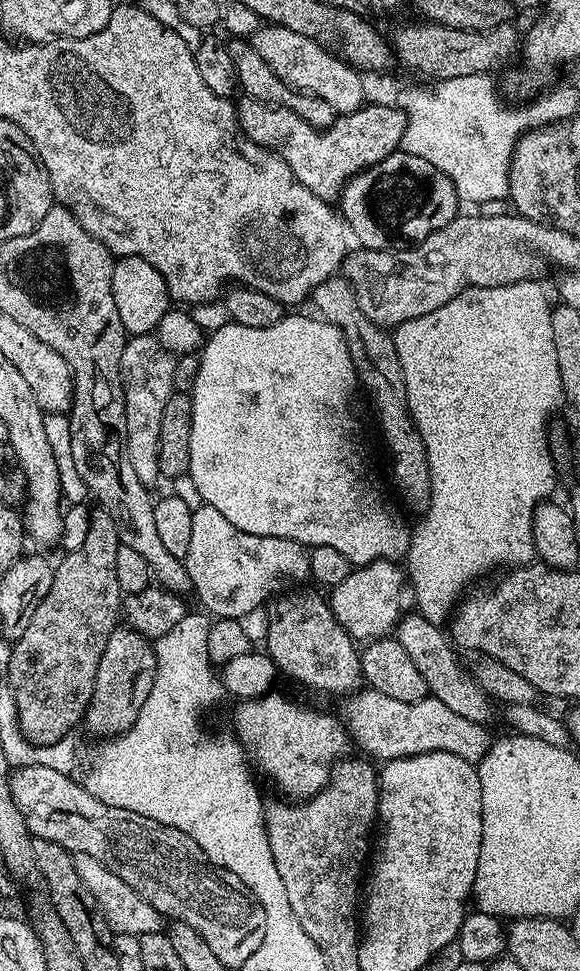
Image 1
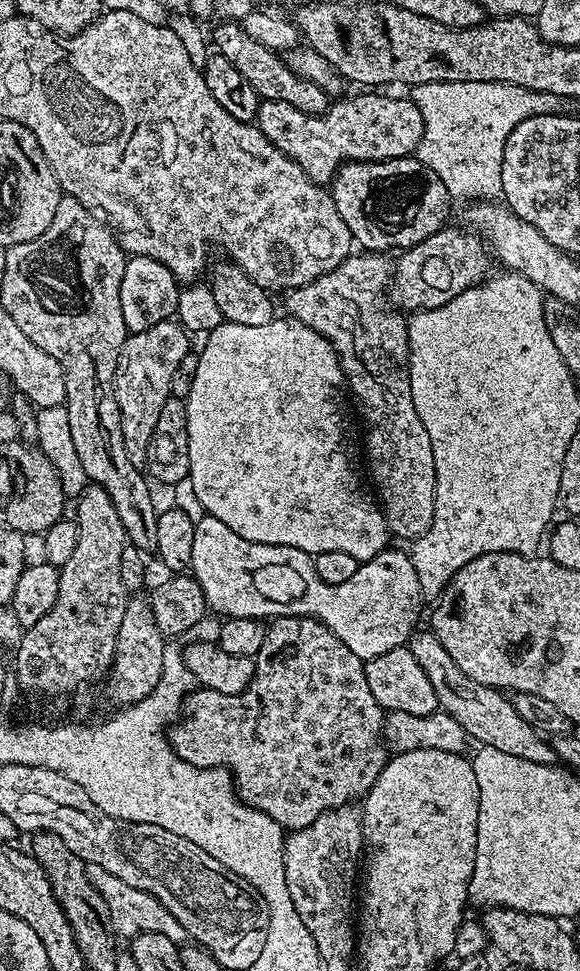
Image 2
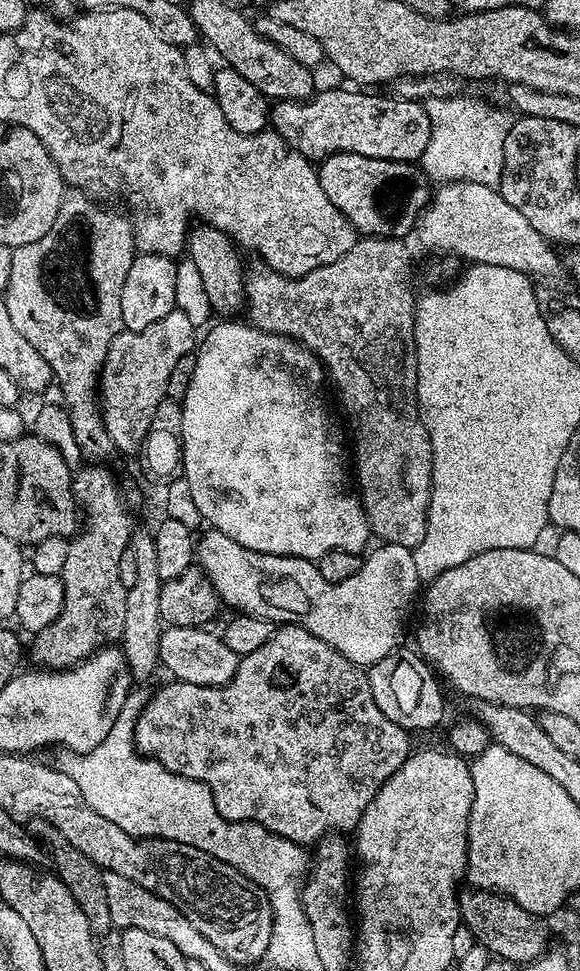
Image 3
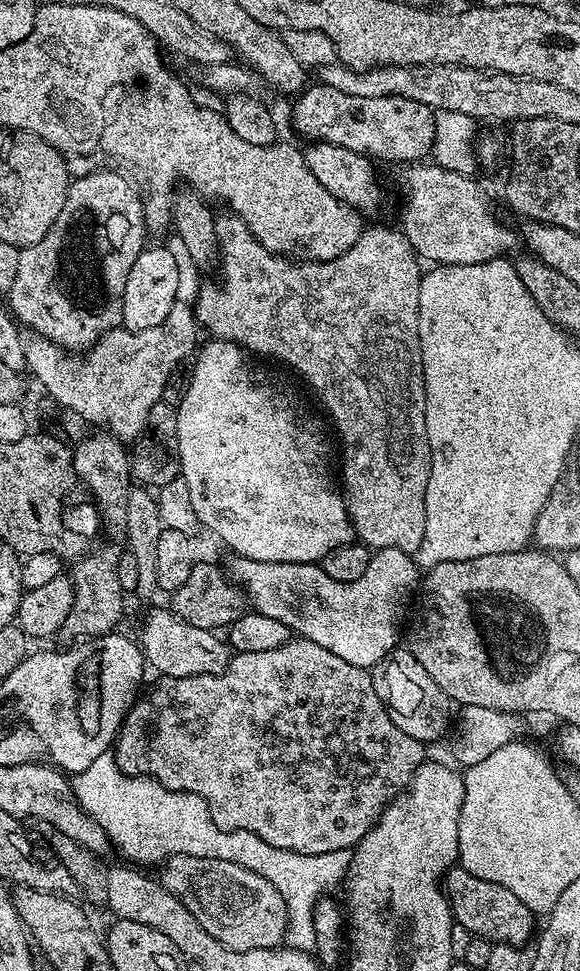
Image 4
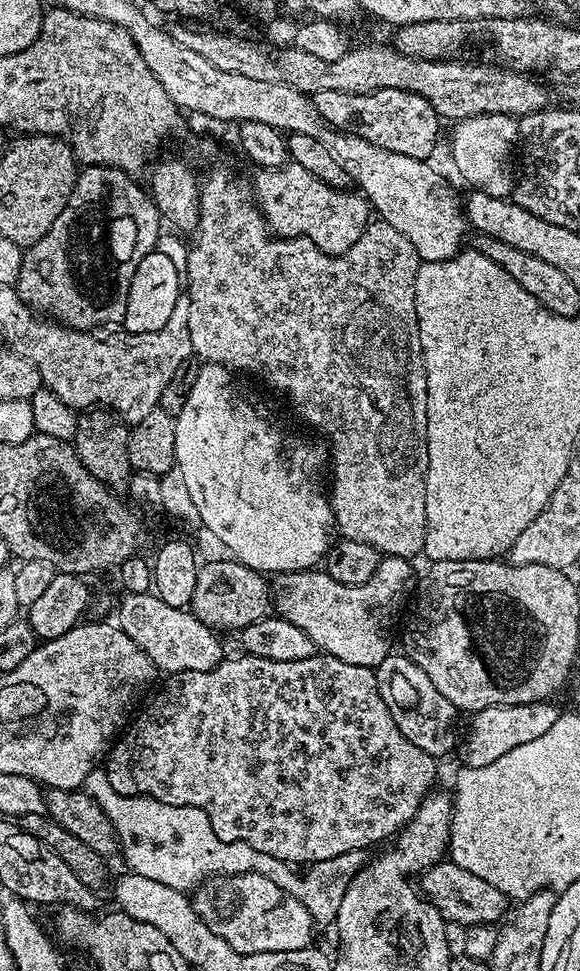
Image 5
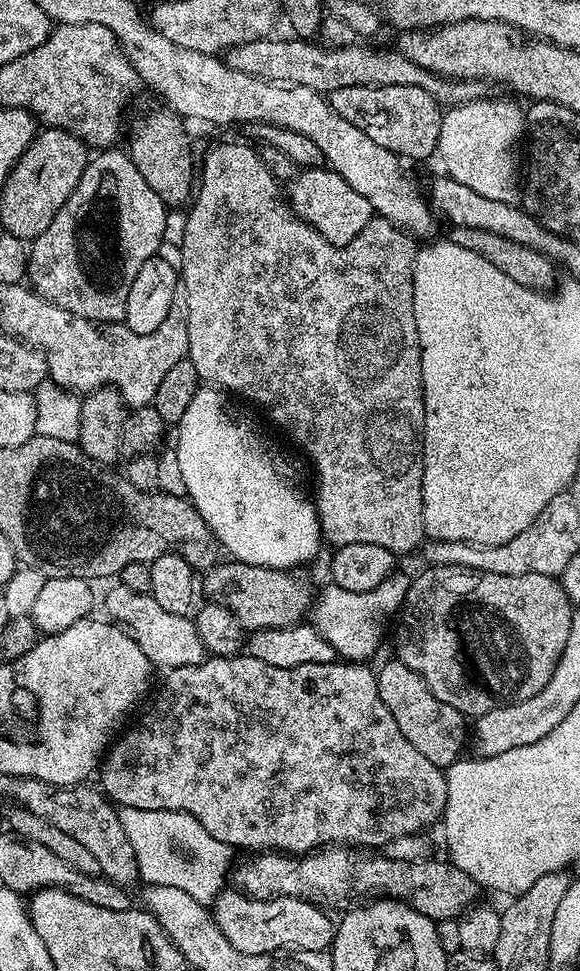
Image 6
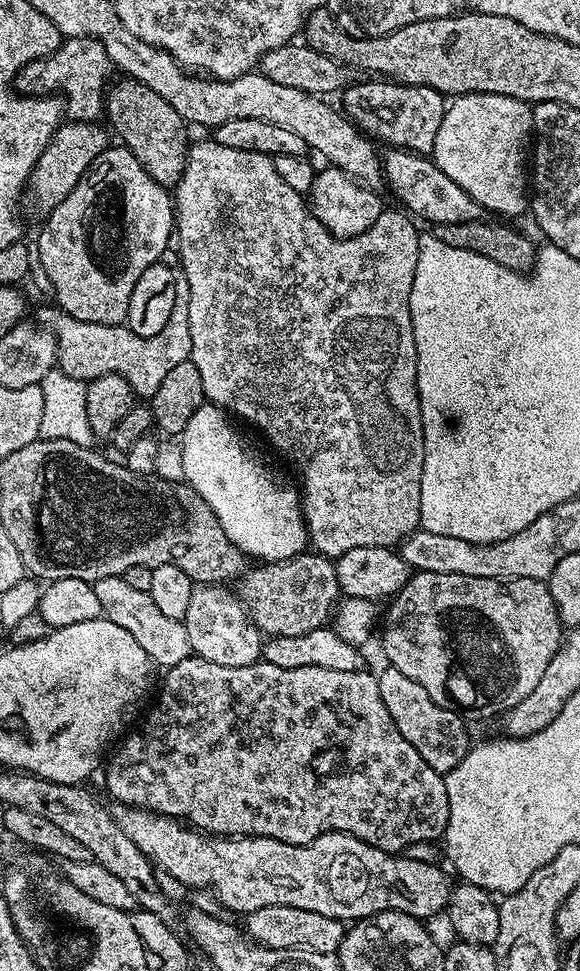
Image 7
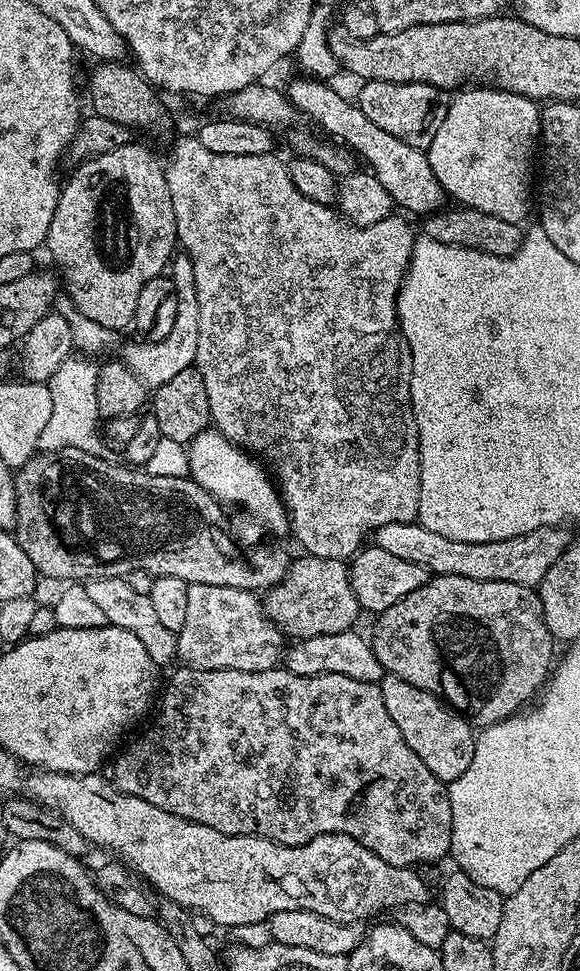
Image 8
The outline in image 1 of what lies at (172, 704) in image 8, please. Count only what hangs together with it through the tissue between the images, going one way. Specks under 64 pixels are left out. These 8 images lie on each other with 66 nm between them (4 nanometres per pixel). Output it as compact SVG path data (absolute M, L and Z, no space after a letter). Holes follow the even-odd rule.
M300 592L297 596L284 596L271 601L272 609L268 612L268 657L276 663L277 669L284 672L292 680L313 688L316 692L333 692L343 697L357 691L361 683L360 652L347 630L340 624L331 610L329 601L323 596L315 596L312 592ZM269 694L257 696L254 700L241 700L232 712L232 727L236 740L239 741L251 763L264 771L264 776L281 792L281 797L292 802L303 802L317 796L332 778L332 770L349 755L350 737L348 729L339 719L328 712L319 712L316 708L307 708L304 704L291 704L284 696Z

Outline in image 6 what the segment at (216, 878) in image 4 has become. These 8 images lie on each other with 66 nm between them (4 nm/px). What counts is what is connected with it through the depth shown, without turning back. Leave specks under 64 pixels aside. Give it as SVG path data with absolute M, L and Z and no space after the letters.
M239 890L228 891L221 891L211 901L210 911L218 930L222 930L230 944L242 950L242 954L327 953L331 949L332 939L336 937L336 924L323 907L289 896L258 900Z

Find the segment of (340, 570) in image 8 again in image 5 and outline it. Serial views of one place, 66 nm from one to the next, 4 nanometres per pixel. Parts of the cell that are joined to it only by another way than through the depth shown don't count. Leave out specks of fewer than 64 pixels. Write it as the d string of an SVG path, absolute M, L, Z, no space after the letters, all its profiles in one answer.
M235 558L227 559L208 560L200 564L190 610L195 614L196 620L207 628L220 634L236 634L240 629L250 626L250 622L258 622L273 611L274 595L265 573L255 572Z

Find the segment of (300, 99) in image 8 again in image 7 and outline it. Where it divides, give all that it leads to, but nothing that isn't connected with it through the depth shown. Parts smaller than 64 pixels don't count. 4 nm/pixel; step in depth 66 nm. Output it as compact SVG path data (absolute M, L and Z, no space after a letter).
M389 147L387 151L388 153L383 153L382 156L382 171L387 191L392 191L413 217L421 221L429 220L429 225L432 226L485 219L485 208L474 202L474 198L470 198L470 194L466 194L466 190L462 190L458 182L446 178L435 160L424 154L410 152L406 148Z

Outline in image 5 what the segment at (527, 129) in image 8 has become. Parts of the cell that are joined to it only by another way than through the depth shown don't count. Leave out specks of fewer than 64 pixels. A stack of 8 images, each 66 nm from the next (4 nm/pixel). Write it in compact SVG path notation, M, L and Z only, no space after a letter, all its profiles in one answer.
M478 114L459 121L452 132L452 164L469 189L491 196L511 197L514 187L514 153L520 126L515 116Z

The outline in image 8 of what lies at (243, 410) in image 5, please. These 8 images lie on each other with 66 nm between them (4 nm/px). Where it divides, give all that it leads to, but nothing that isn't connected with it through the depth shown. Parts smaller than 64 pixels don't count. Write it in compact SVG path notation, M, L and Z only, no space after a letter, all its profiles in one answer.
M212 426L206 427L203 432L196 435L186 449L191 479L195 480L198 486L202 486L202 490L210 493L215 500L219 500L221 505L233 504L236 508L244 508L244 513L240 516L239 539L245 545L259 545L263 541L260 539L267 532L272 536L289 535L288 510L284 507L284 501L280 499L273 477L265 470L259 459L231 444Z

